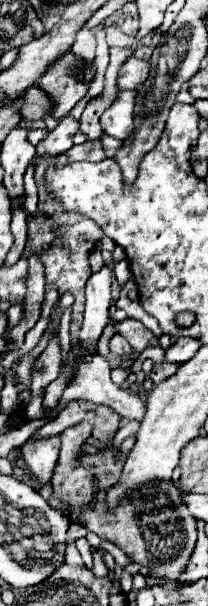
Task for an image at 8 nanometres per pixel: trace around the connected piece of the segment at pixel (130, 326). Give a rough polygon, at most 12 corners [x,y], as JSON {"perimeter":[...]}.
{"perimeter":[[123,320],[117,324],[137,354],[159,344],[157,336],[141,322]]}

